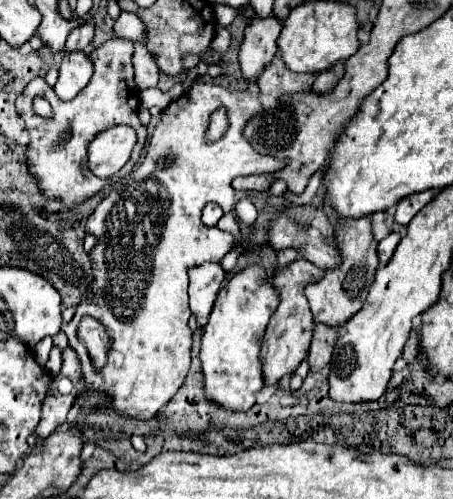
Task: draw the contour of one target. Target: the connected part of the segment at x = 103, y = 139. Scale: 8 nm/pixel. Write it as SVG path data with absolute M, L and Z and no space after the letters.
M112 126L104 130L90 142L88 166L90 172L98 178L110 178L120 172L120 168L130 160L132 148L136 144L134 128L130 126Z

